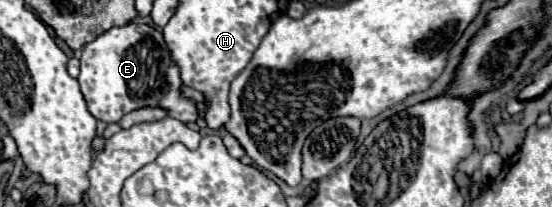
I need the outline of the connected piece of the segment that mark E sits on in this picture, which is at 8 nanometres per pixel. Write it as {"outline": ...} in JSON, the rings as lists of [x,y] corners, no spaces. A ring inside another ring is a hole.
{"outline":[[[126,23],[98,35],[82,49],[80,91],[94,119],[118,123],[126,113],[144,107],[162,107],[170,117],[182,123],[196,123],[196,101],[182,95],[180,67],[170,55],[160,29],[146,23]]]}

